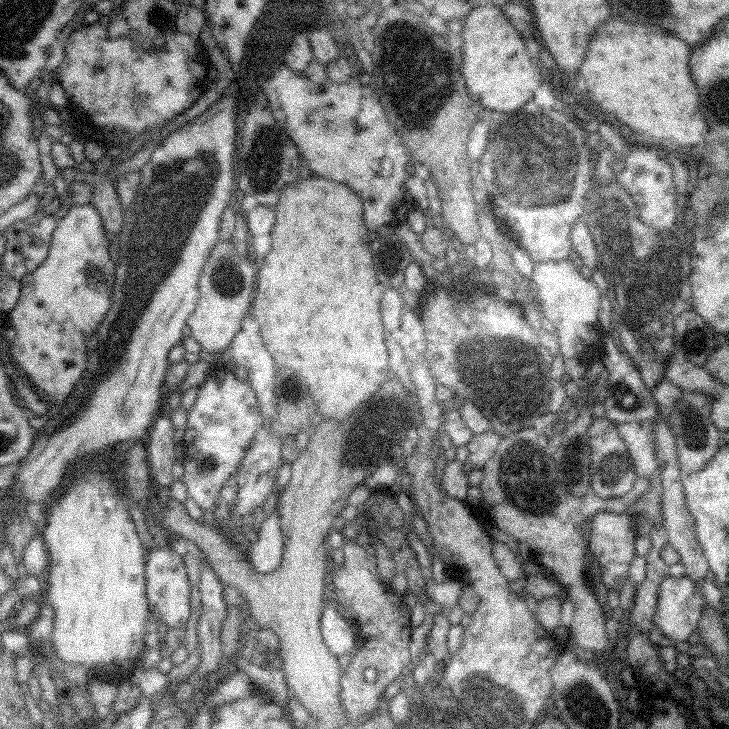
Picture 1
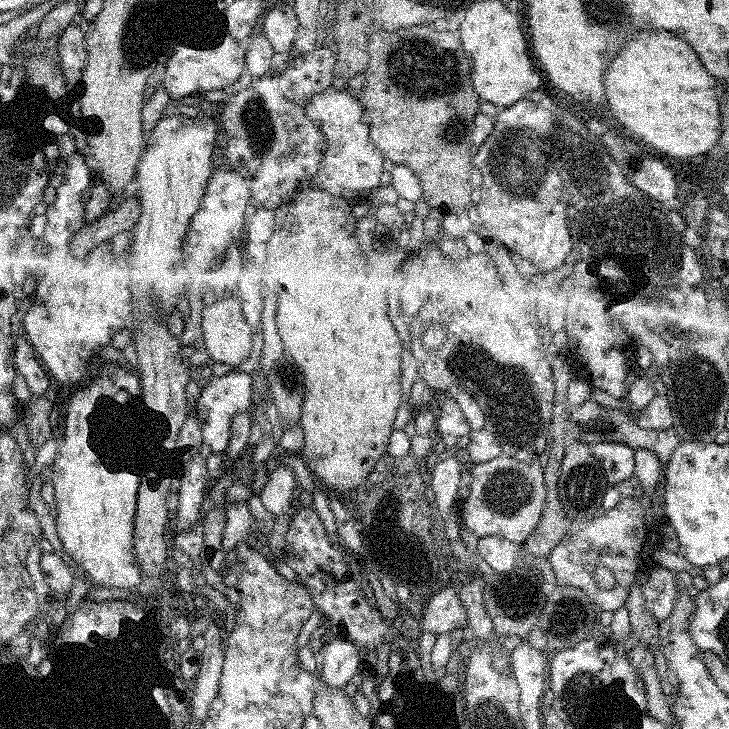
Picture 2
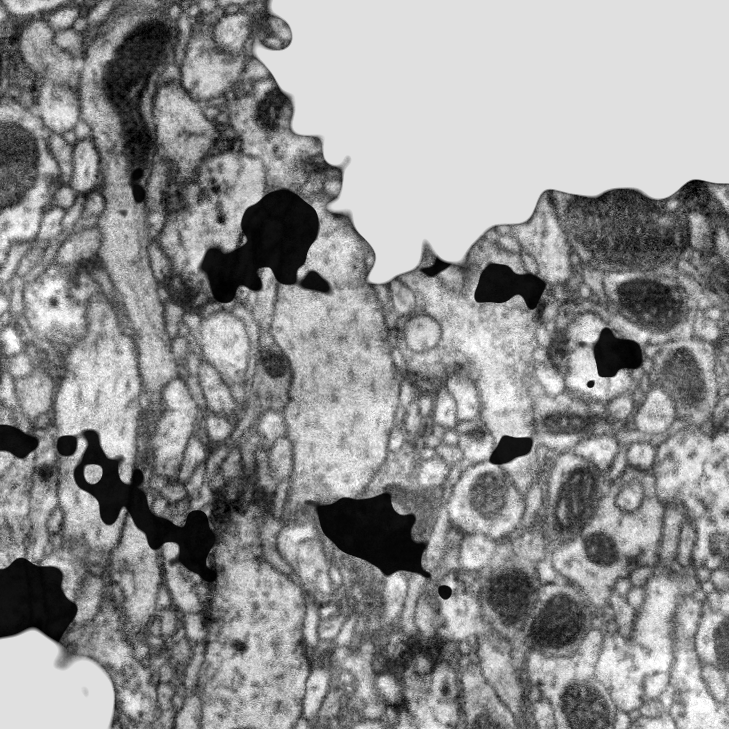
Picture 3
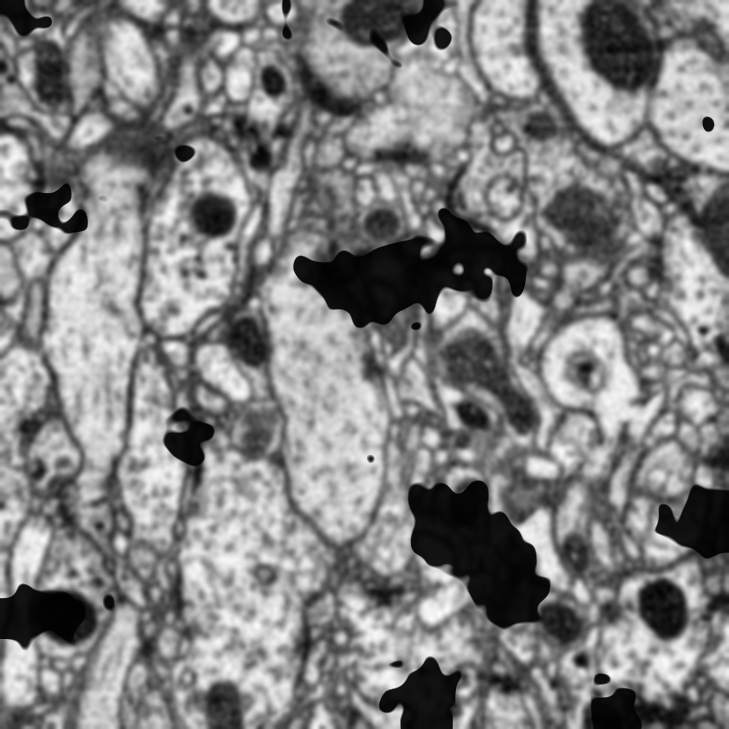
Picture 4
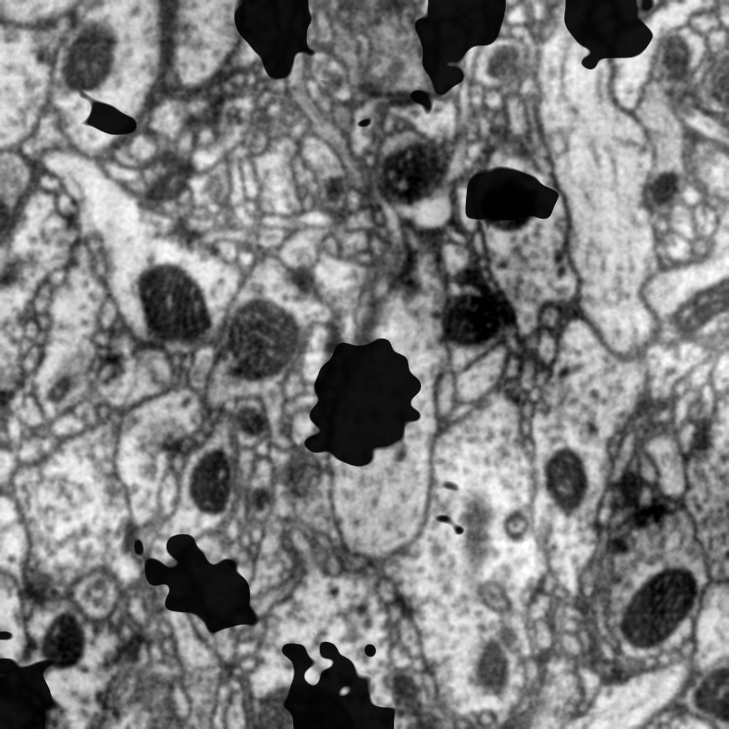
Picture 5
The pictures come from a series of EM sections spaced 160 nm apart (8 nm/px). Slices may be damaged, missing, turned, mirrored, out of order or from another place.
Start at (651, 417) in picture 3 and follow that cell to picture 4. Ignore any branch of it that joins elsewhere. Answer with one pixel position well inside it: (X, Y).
(698, 405)

